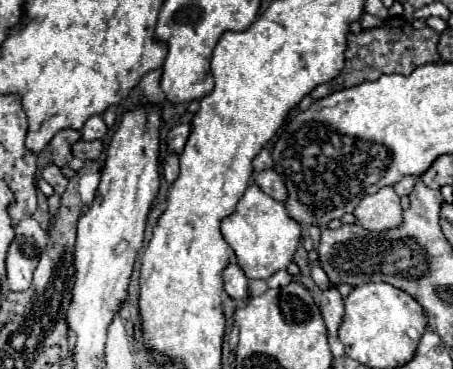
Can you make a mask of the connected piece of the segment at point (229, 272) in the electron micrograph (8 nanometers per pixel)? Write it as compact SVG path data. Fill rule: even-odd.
M228 264L222 278L224 278L224 288L230 298L242 300L248 296L248 278L238 264Z

